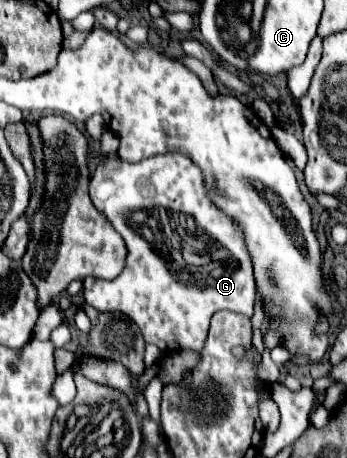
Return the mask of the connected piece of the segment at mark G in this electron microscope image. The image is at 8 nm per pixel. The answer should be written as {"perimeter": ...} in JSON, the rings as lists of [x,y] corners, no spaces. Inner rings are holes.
{"perimeter":[[[164,153],[164,155],[154,155],[150,159],[144,159],[140,163],[126,163],[126,161],[112,161],[110,163],[102,163],[96,171],[94,177],[90,181],[90,199],[92,205],[108,219],[108,223],[122,235],[126,249],[128,249],[128,257],[126,257],[126,267],[124,271],[112,279],[112,281],[102,281],[96,277],[86,277],[84,279],[84,301],[90,303],[92,307],[96,307],[98,311],[120,311],[126,317],[132,317],[132,321],[140,327],[146,343],[154,343],[158,345],[162,351],[172,351],[172,349],[194,349],[200,351],[204,347],[206,335],[208,335],[208,325],[210,325],[210,317],[212,313],[220,311],[220,309],[228,309],[246,317],[252,317],[254,311],[254,299],[256,299],[256,279],[254,279],[254,265],[252,265],[252,257],[248,253],[248,247],[244,243],[244,233],[238,225],[238,221],[230,219],[210,197],[208,197],[208,189],[206,189],[206,181],[204,175],[200,171],[198,165],[194,165],[184,153]],[[148,221],[152,221],[152,229],[148,229],[148,241],[144,241],[144,237],[140,237],[140,229],[144,229],[144,225],[148,225]],[[192,257],[200,257],[198,263],[190,263],[188,259]]]}

